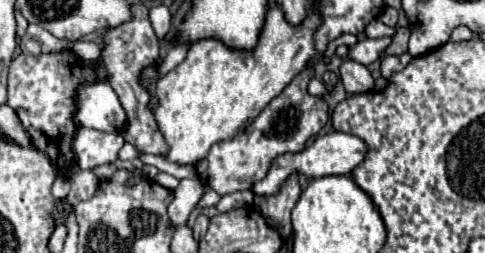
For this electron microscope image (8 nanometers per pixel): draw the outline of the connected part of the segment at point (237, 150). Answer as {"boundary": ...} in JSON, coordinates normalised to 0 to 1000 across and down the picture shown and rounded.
{"boundary":[[[647,277],[619,285],[586,356],[573,372],[536,451],[532,466],[491,538],[474,553],[445,561],[429,617],[429,704],[425,727],[437,735],[449,767],[474,767],[487,751],[515,751],[520,727],[544,711],[557,672],[561,632],[581,609],[623,601],[631,561],[647,545],[676,482],[676,411],[660,379],[635,372],[635,324],[647,300]]]}

